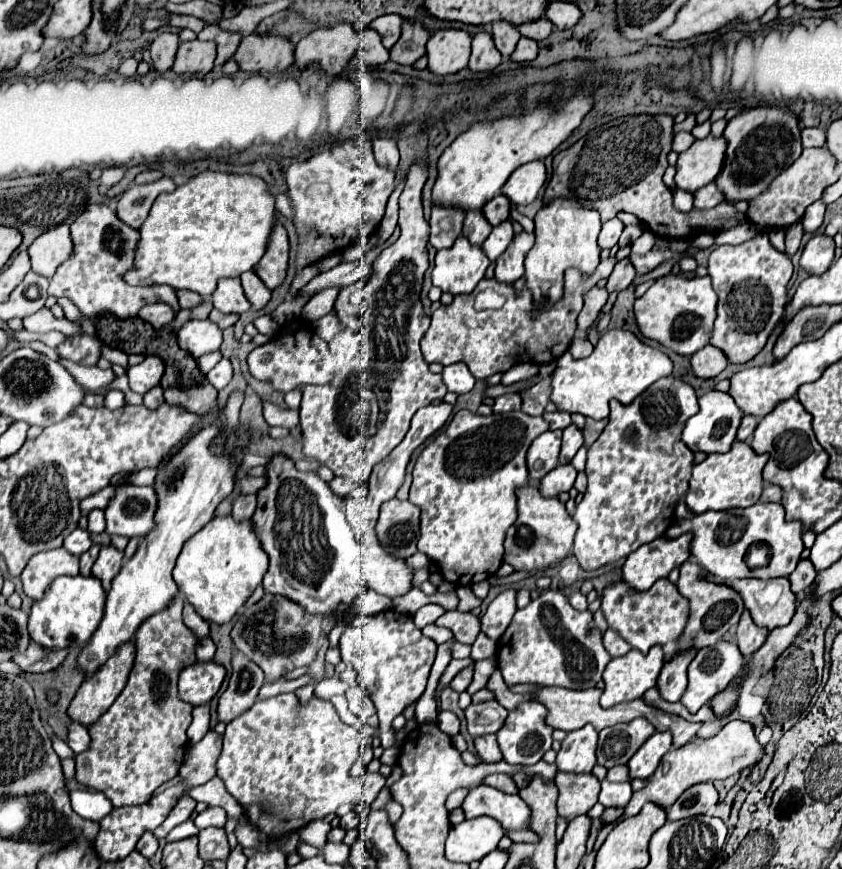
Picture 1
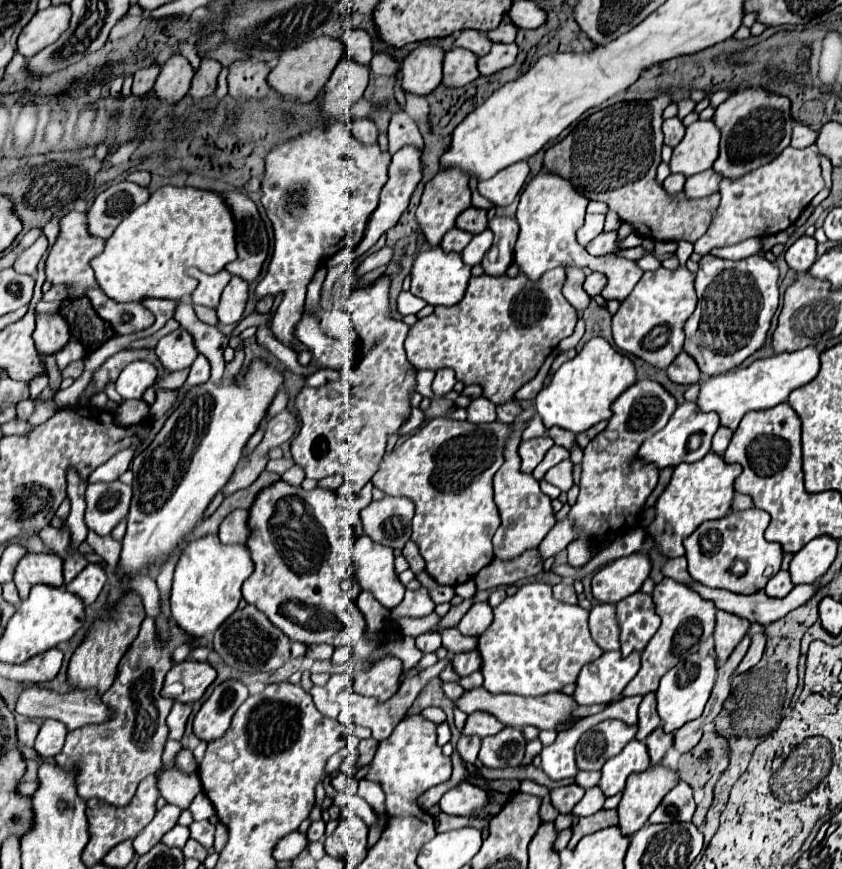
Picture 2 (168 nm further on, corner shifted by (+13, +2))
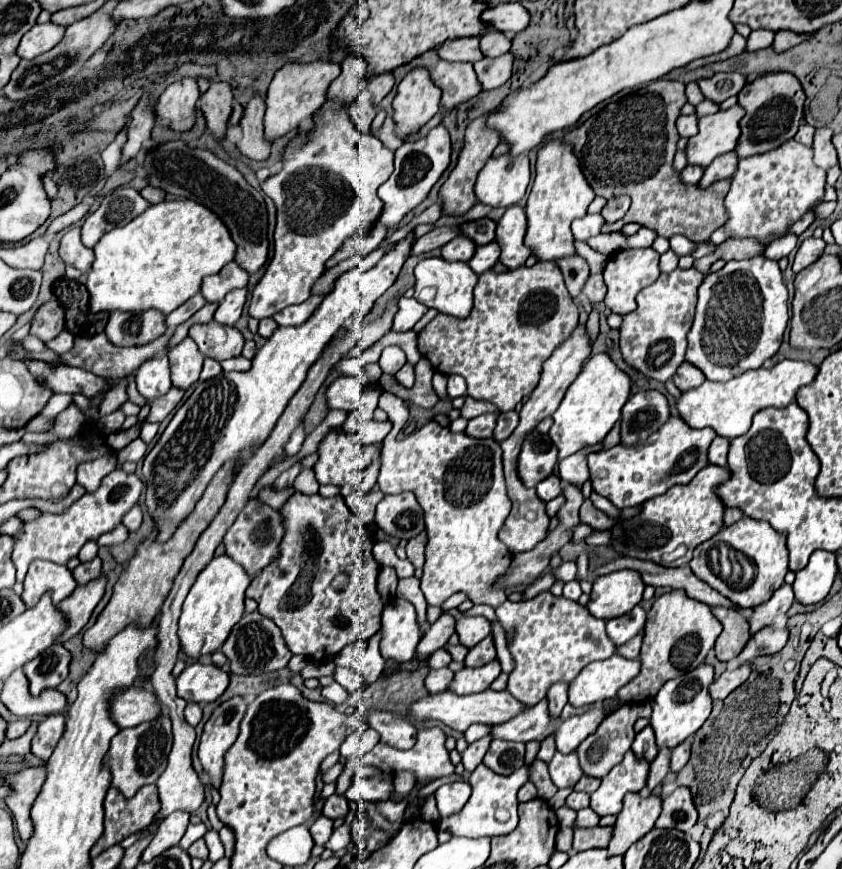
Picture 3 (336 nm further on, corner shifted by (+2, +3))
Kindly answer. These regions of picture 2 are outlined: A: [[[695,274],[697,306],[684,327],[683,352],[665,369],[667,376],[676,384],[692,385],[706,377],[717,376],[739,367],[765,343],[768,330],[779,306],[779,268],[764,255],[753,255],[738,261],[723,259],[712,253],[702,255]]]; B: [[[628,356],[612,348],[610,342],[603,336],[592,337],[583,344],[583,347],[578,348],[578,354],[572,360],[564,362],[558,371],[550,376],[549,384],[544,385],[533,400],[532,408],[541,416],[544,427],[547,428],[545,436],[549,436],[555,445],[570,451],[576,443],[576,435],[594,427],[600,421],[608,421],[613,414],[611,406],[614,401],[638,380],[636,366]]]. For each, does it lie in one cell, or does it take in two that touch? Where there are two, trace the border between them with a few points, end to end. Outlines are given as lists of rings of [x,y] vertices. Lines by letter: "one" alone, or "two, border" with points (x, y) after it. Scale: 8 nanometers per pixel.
A: two, border (683, 351), (696, 362), (704, 376)
B: two, border (547, 428), (557, 425), (571, 431), (575, 435)

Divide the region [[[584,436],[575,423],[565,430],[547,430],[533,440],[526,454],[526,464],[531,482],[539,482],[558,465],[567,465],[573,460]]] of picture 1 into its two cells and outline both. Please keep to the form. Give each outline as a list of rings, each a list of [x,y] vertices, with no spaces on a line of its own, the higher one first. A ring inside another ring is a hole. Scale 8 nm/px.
[[[572,423],[562,431],[558,465],[569,464],[581,446],[584,446],[583,433]]]
[[[547,430],[533,440],[526,454],[526,464],[531,482],[539,482],[558,466],[562,431]]]

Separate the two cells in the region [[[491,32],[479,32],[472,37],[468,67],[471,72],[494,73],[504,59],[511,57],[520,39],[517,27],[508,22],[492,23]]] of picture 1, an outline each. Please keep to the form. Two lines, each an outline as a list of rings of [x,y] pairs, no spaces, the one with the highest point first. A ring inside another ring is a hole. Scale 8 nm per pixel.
[[[496,21],[492,24],[490,34],[495,48],[499,50],[504,59],[508,59],[508,57],[511,57],[511,53],[515,50],[520,39],[517,27],[504,21]]]
[[[482,31],[472,37],[471,55],[468,63],[471,72],[492,74],[503,60],[499,50],[495,48],[490,33]]]

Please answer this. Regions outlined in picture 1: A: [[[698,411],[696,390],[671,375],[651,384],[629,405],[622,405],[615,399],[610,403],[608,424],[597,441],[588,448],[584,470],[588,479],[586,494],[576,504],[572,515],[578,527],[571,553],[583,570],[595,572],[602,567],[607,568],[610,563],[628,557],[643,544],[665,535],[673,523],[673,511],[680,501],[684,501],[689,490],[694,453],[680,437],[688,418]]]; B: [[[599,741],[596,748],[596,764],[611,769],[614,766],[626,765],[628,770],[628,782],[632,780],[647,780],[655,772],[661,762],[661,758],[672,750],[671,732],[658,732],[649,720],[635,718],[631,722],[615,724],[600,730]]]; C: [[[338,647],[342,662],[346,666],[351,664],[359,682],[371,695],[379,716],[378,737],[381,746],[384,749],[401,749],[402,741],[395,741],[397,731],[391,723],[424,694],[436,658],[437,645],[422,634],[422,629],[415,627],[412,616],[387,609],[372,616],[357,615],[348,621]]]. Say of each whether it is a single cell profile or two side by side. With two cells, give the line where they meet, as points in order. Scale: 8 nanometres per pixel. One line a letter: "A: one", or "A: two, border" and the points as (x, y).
A: one
B: two, border (655, 730), (626, 762), (626, 765)
C: one

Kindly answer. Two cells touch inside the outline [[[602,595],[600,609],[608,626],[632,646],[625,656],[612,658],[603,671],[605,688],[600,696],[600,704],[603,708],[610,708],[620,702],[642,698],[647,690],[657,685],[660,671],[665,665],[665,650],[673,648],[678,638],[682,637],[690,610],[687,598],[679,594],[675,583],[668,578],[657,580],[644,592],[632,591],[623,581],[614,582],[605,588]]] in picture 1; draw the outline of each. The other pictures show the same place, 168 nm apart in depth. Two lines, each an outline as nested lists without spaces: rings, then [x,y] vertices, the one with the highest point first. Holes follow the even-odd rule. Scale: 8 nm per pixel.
[[[668,578],[657,580],[653,586],[644,592],[632,591],[623,581],[614,582],[605,588],[600,598],[601,610],[608,626],[623,637],[625,641],[643,654],[648,654],[653,646],[664,650],[673,648],[682,637],[684,626],[690,617],[689,602],[679,594],[675,583]]]
[[[653,646],[648,654],[632,649],[625,656],[612,658],[603,671],[602,680],[605,682],[605,688],[600,696],[600,704],[603,708],[610,708],[620,702],[629,702],[631,700],[642,698],[642,696],[657,685],[660,671],[665,665],[663,661],[665,650],[659,646]]]

